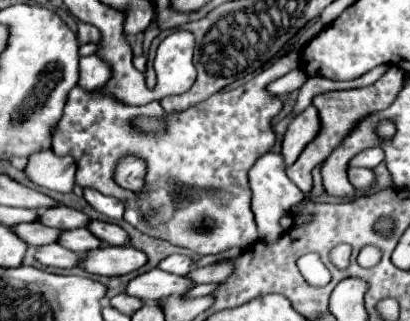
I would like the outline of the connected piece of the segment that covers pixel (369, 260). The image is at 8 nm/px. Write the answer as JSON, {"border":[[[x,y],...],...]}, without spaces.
{"border":[[[365,247],[361,253],[359,253],[359,265],[365,268],[371,268],[377,264],[377,261],[381,259],[381,253],[379,249],[375,247]]]}

